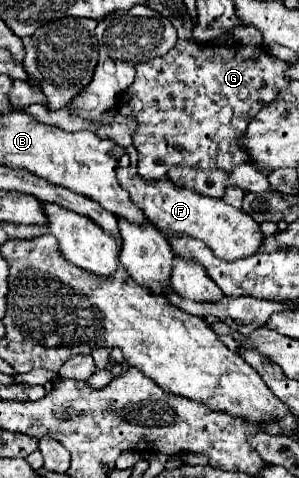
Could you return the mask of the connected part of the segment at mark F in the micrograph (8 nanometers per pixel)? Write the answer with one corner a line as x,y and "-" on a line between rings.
119,168
117,170
117,180
127,188
131,200
147,212
147,218
153,224
159,224
159,228
167,228
167,232
175,234
185,234
191,238
197,238
207,244
215,252
215,256
223,260
235,260
243,258
249,254
255,254
259,244
261,244
261,230
255,220
251,220
249,214
243,210
237,210
229,204
225,204
221,198
211,198
197,194
187,188
179,188
173,180
143,180
135,168

